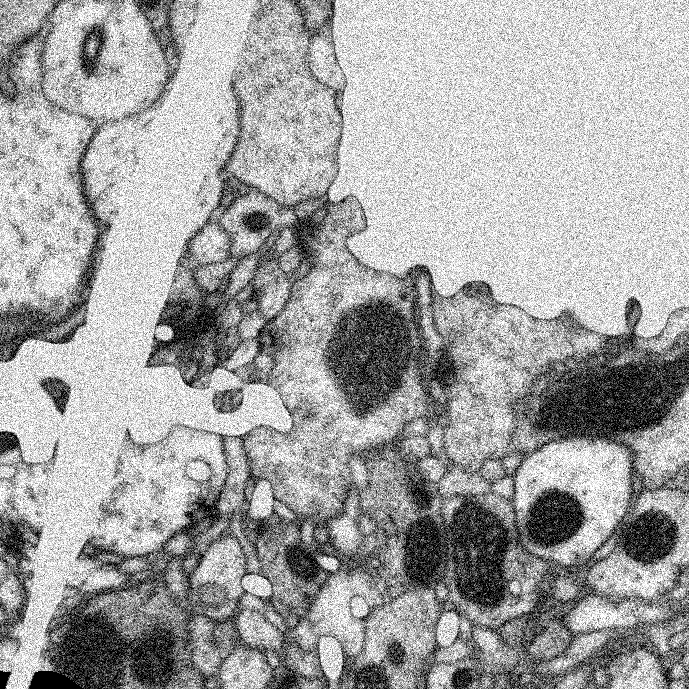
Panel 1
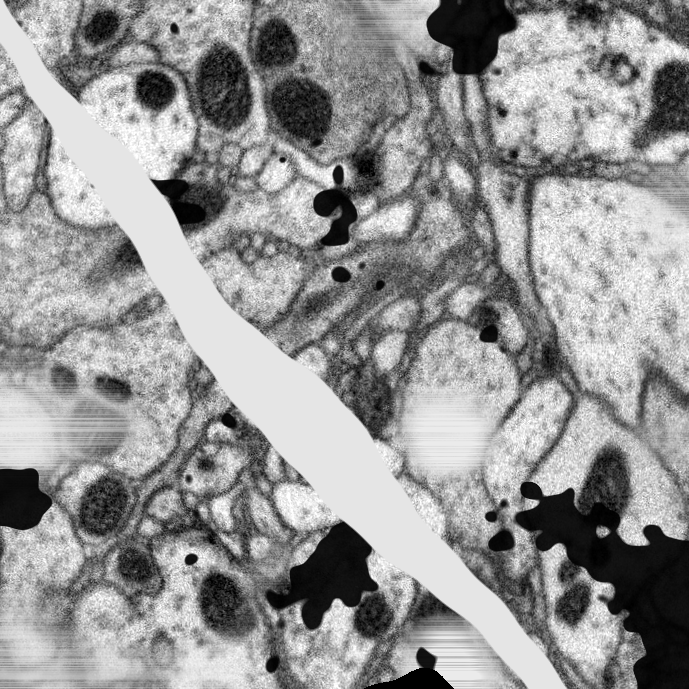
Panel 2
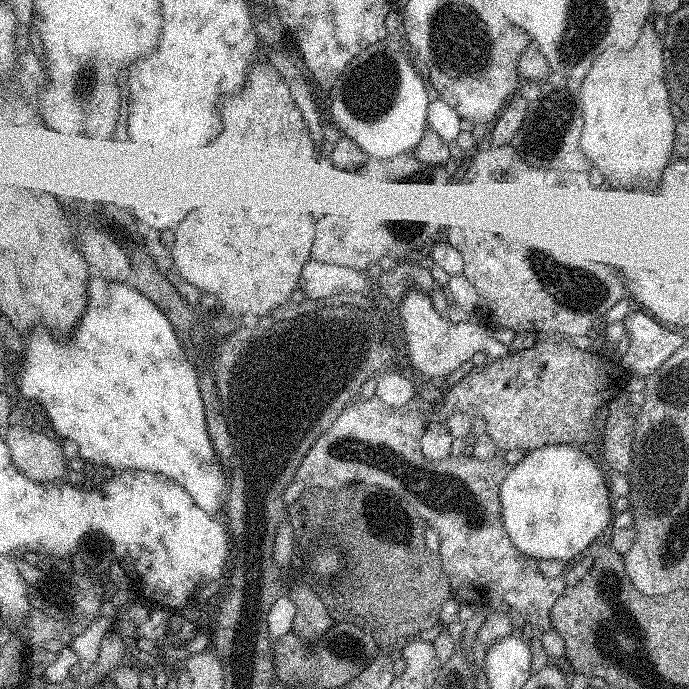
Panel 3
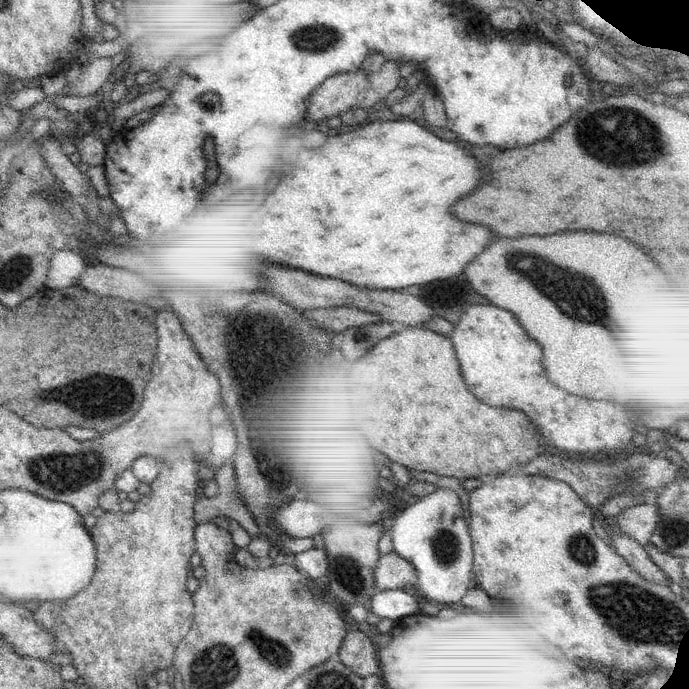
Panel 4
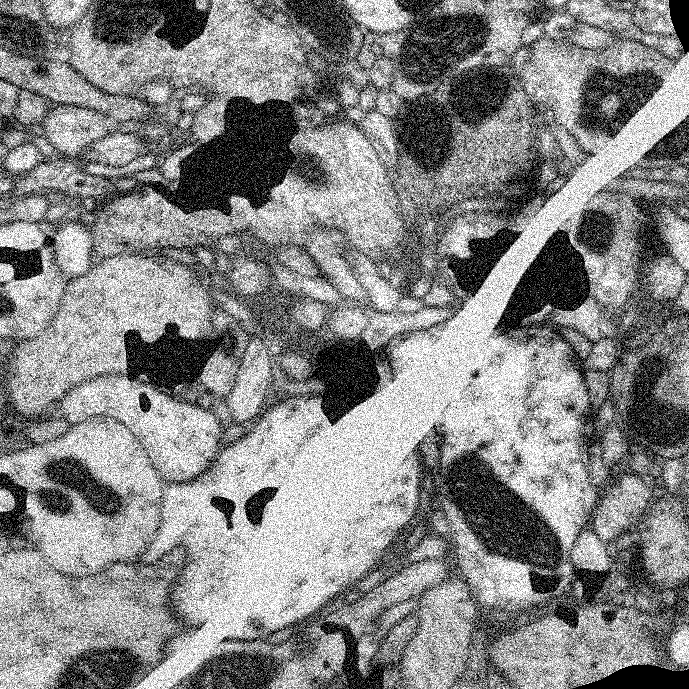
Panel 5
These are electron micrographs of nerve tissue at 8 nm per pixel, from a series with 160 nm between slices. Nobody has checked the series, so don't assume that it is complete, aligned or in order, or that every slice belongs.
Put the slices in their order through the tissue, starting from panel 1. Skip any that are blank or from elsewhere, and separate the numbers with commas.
1, 5, 2, 4, 3

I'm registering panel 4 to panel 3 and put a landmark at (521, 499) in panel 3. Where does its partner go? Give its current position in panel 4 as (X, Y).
(48, 513)

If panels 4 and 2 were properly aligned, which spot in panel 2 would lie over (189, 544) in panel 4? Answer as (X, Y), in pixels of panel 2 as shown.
(213, 265)

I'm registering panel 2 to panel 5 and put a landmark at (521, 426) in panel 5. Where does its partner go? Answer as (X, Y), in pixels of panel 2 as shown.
(568, 76)

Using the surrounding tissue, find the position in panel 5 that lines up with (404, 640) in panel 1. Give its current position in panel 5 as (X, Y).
(574, 71)

